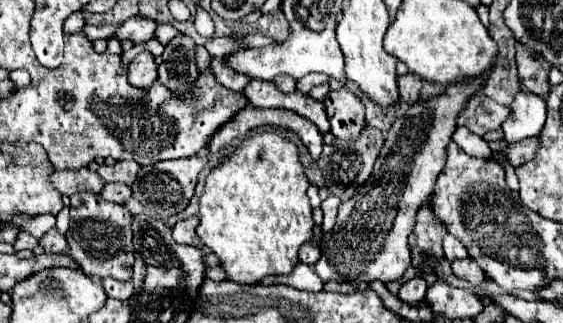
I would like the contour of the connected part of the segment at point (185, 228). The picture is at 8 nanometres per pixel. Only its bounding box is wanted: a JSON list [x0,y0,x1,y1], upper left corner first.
[172,217,202,247]

